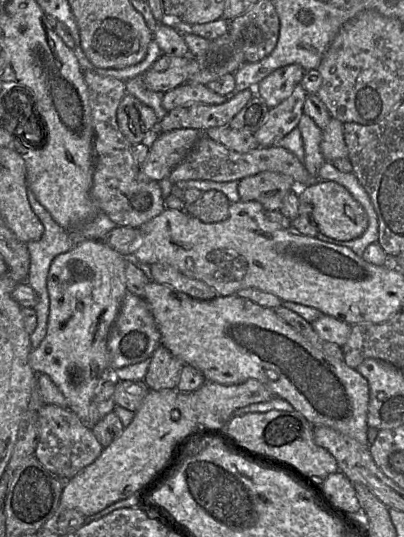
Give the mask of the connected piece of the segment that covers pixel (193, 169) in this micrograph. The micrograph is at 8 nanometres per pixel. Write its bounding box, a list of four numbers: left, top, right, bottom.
[169,133,311,188]

